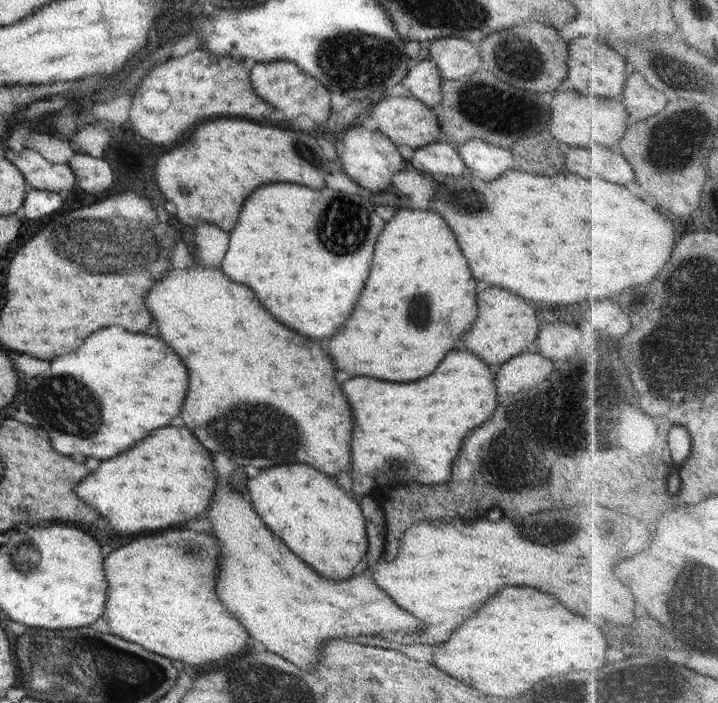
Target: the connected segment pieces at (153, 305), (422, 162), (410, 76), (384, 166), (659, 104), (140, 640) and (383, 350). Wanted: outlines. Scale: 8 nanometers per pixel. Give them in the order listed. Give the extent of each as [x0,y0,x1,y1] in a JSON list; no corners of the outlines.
[[144,265,352,476],[410,140,467,177],[402,58,442,108],[340,126,406,190],[626,72,668,120],[104,530,251,666],[328,210,478,382]]

